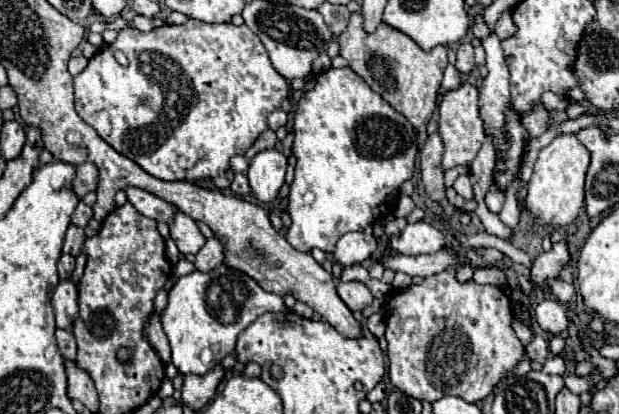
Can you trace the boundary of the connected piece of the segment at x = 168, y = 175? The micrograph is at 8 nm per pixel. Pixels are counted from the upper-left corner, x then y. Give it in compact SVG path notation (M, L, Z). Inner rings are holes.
M190 20L182 26L160 26L154 28L152 32L140 32L136 28L126 28L118 32L118 38L114 44L110 44L108 48L98 50L88 66L84 68L84 72L80 72L74 78L74 90L76 90L76 112L80 114L80 118L90 124L98 134L102 134L102 138L106 138L106 142L110 146L114 146L114 150L118 150L120 154L124 154L126 158L134 160L140 168L144 168L148 174L152 174L154 178L160 180L202 180L202 178L216 178L220 174L224 174L230 168L230 158L236 154L246 154L246 150L256 142L256 138L268 130L268 114L278 110L282 100L288 98L290 94L290 84L286 78L282 78L268 54L266 48L262 46L260 38L246 26L232 26L232 24L206 24L206 22L198 22L198 20ZM120 50L124 52L124 56L128 58L128 66L120 66L114 58L114 52Z

